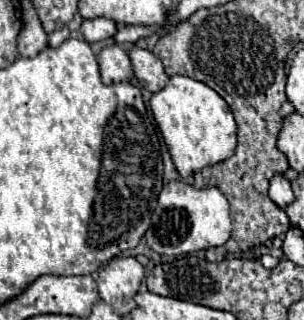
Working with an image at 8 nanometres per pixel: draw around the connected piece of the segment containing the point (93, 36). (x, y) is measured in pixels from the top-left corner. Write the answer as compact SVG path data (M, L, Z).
M99 17L99 19L87 19L81 25L81 33L83 33L83 37L89 43L111 39L115 35L115 31L117 31L117 25L113 21L109 21L109 19L103 19L103 17Z

